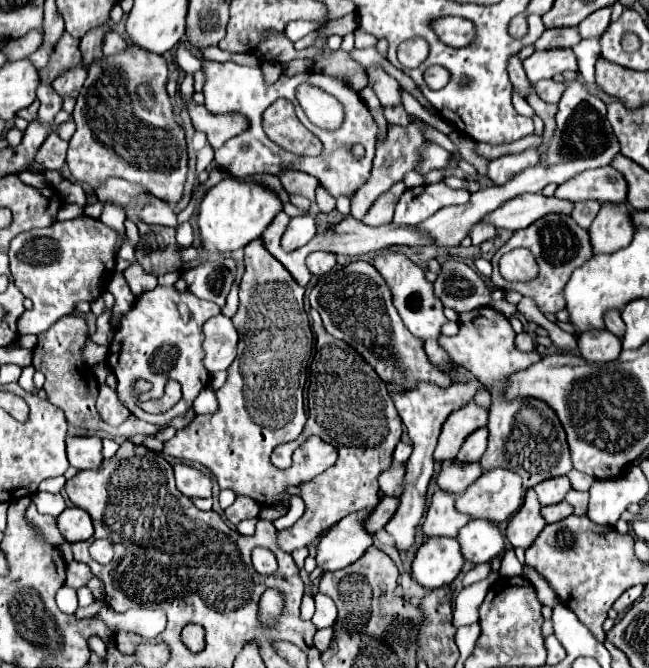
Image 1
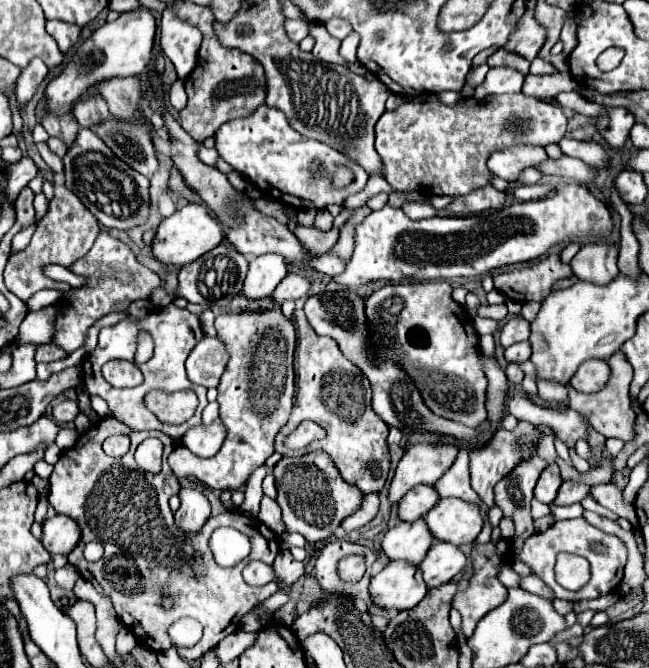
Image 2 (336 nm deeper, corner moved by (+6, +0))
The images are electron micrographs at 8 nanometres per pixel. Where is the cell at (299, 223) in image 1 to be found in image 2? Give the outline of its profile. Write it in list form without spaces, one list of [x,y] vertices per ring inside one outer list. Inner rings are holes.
[[[278,253],[260,255],[250,261],[250,269],[244,279],[242,295],[254,301],[262,297],[270,297],[286,273],[288,269],[286,269],[284,257],[280,257]]]

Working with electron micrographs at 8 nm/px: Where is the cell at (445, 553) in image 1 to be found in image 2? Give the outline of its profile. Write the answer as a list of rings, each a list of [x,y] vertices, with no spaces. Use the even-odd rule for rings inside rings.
[[[390,561],[380,573],[370,579],[372,603],[390,611],[404,611],[416,607],[428,593],[420,569],[408,561]]]

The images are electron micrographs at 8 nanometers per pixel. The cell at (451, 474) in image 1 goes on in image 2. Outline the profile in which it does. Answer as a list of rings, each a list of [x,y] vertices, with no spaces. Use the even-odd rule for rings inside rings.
[[[416,485],[412,487],[398,503],[398,517],[400,521],[416,521],[424,517],[438,501],[438,493],[430,485]]]

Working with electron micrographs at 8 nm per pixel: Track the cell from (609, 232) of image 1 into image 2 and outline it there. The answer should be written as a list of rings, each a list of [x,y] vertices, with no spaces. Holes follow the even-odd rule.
[[[604,243],[584,245],[572,259],[570,267],[574,277],[580,281],[590,281],[594,285],[608,285],[612,279],[618,277],[618,251],[616,247]]]

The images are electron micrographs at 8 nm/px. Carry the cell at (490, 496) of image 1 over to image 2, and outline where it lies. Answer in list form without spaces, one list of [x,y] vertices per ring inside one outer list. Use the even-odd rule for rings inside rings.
[[[448,497],[440,499],[424,517],[428,531],[438,541],[450,541],[452,545],[474,543],[482,531],[482,517],[476,505]]]

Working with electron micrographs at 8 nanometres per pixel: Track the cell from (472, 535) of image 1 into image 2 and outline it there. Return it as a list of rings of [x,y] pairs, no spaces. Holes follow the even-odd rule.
[[[436,541],[418,567],[422,571],[424,583],[428,585],[428,589],[432,589],[432,587],[440,587],[440,585],[452,581],[456,575],[460,575],[464,571],[466,563],[468,563],[468,557],[456,545]]]

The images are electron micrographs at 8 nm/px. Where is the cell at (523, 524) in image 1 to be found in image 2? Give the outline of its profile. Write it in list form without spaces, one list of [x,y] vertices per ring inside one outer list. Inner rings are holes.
[[[530,455],[528,459],[522,459],[516,465],[516,469],[512,469],[494,487],[496,505],[504,511],[506,517],[514,519],[516,525],[514,543],[522,543],[524,537],[530,537],[534,533],[530,517],[530,501],[534,497],[534,485],[542,469],[546,469],[546,465],[548,463],[542,457]]]

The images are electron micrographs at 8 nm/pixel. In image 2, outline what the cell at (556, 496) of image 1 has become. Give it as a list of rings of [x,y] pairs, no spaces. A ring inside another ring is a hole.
[[[552,463],[542,471],[542,475],[536,483],[536,489],[534,489],[534,497],[542,503],[552,503],[556,499],[560,485],[562,485],[562,477],[560,477],[558,465]]]

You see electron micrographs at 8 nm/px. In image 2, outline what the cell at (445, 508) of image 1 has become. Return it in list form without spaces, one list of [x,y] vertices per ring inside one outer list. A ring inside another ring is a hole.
[[[418,519],[412,523],[398,523],[388,529],[382,539],[382,551],[390,561],[408,561],[418,565],[432,547],[432,541],[426,521]]]

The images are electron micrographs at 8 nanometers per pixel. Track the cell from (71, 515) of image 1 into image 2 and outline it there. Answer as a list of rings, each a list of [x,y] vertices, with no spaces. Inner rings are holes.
[[[54,515],[44,521],[40,541],[50,555],[68,555],[80,541],[80,529],[70,517]]]

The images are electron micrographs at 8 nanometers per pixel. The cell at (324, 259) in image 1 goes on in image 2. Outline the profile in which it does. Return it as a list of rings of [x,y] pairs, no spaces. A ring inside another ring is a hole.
[[[290,271],[290,273],[278,283],[278,287],[274,289],[272,299],[274,299],[276,305],[282,305],[282,303],[288,301],[288,299],[296,301],[296,299],[304,297],[304,295],[308,293],[308,289],[310,289],[310,281],[308,281],[304,275],[298,275],[298,273]]]

